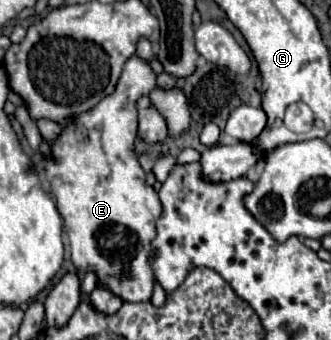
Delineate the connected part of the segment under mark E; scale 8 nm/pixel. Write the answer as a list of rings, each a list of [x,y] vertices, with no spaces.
[[[133,54],[123,66],[123,74],[115,92],[103,98],[93,110],[81,114],[73,124],[63,128],[61,138],[51,146],[57,160],[43,160],[37,164],[45,170],[45,176],[51,184],[51,196],[55,198],[55,204],[69,228],[73,264],[83,272],[93,270],[99,278],[99,284],[109,288],[125,302],[147,302],[155,284],[149,258],[151,240],[155,238],[155,220],[161,216],[161,202],[157,192],[145,184],[145,172],[133,152],[137,138],[135,102],[139,96],[149,94],[155,88],[155,82],[157,74],[153,72],[151,64]]]

